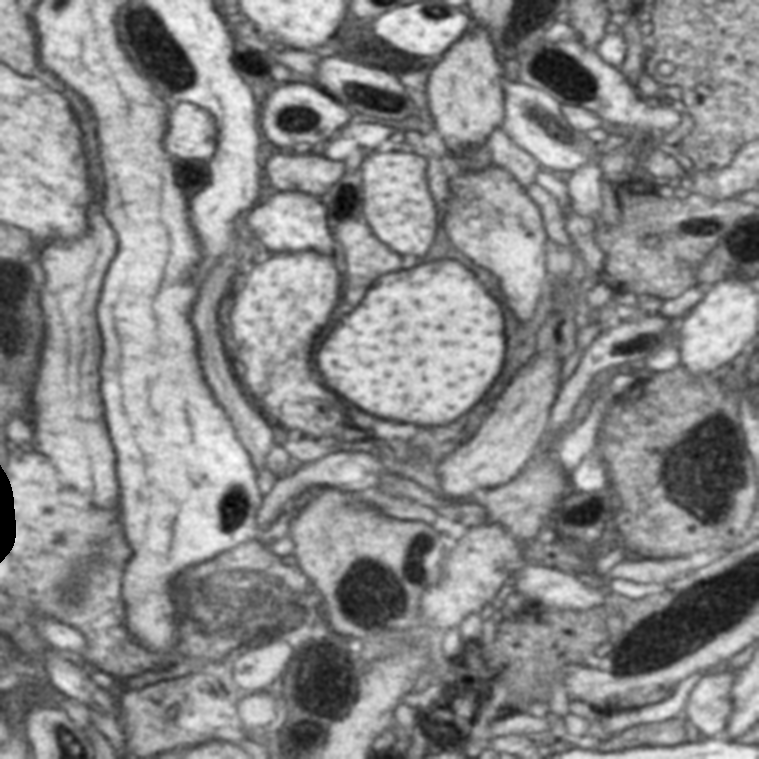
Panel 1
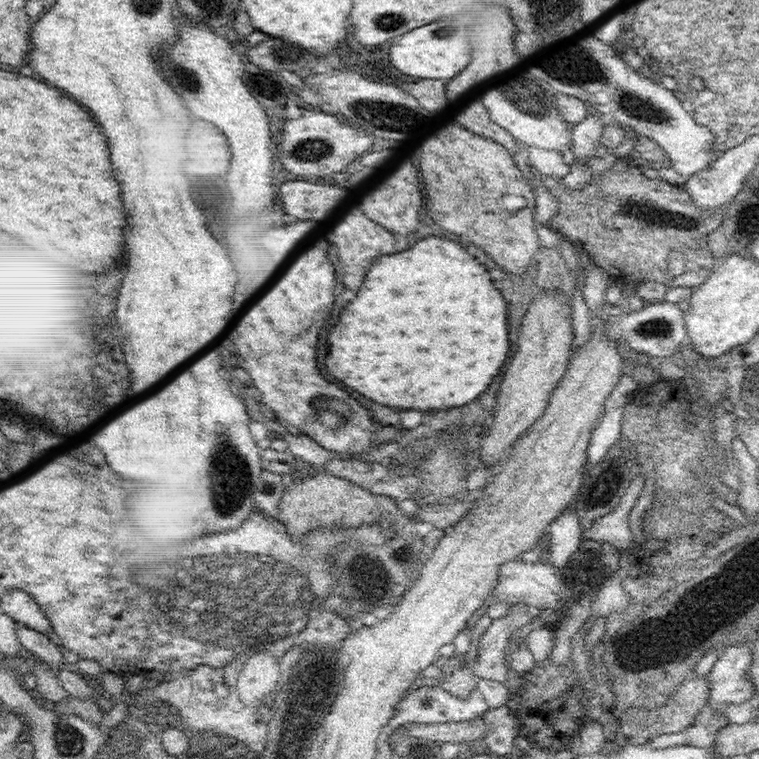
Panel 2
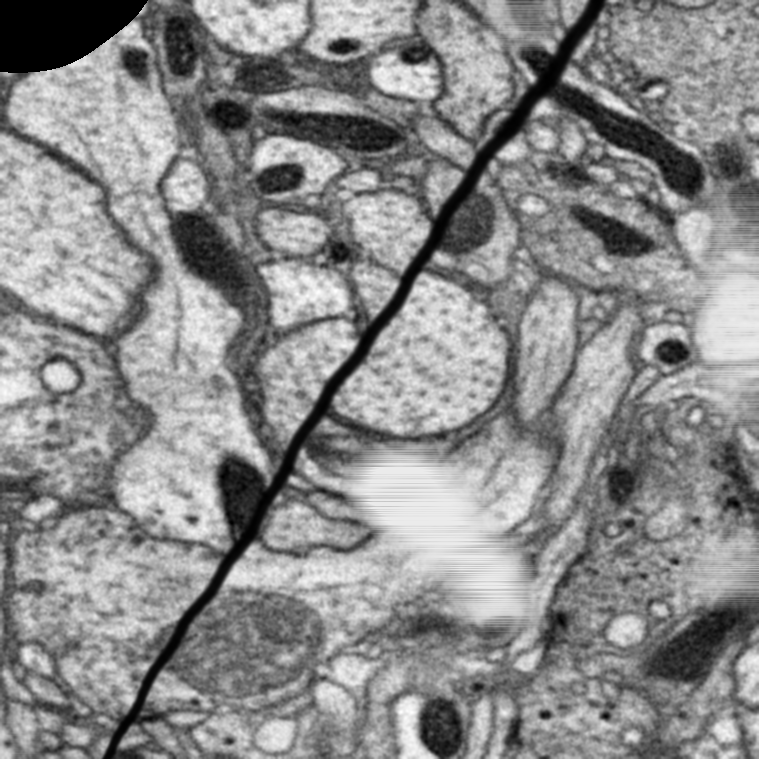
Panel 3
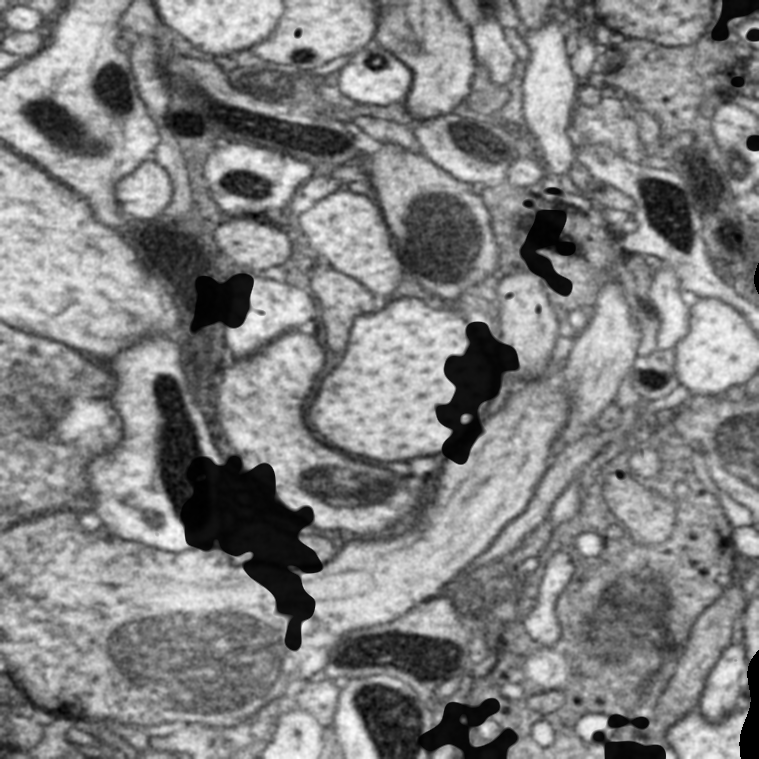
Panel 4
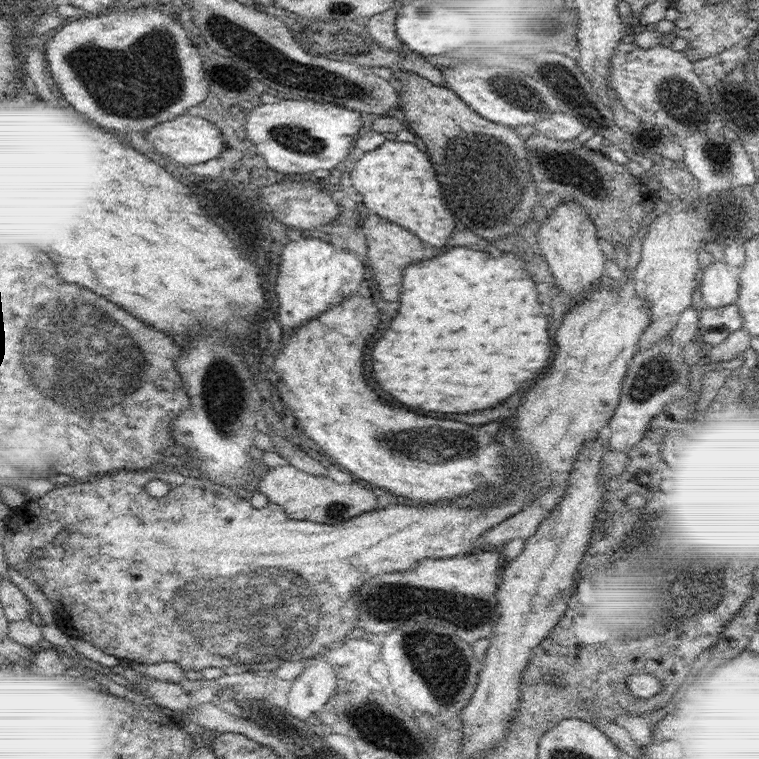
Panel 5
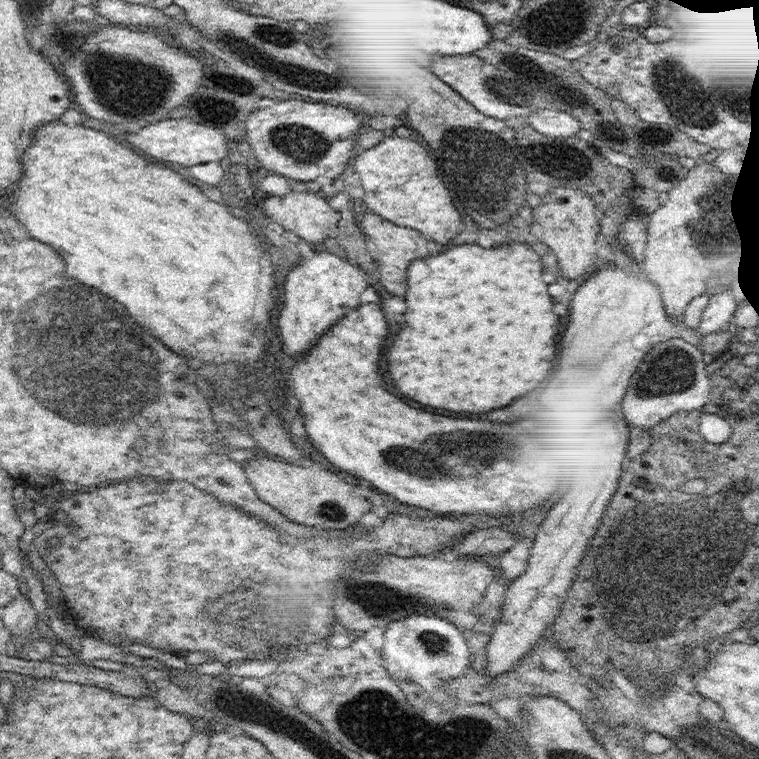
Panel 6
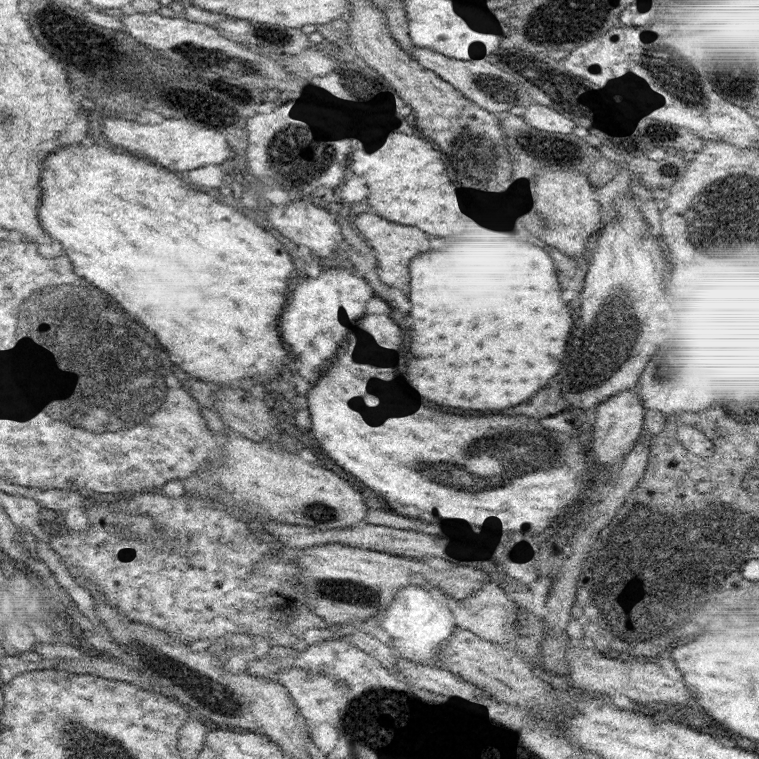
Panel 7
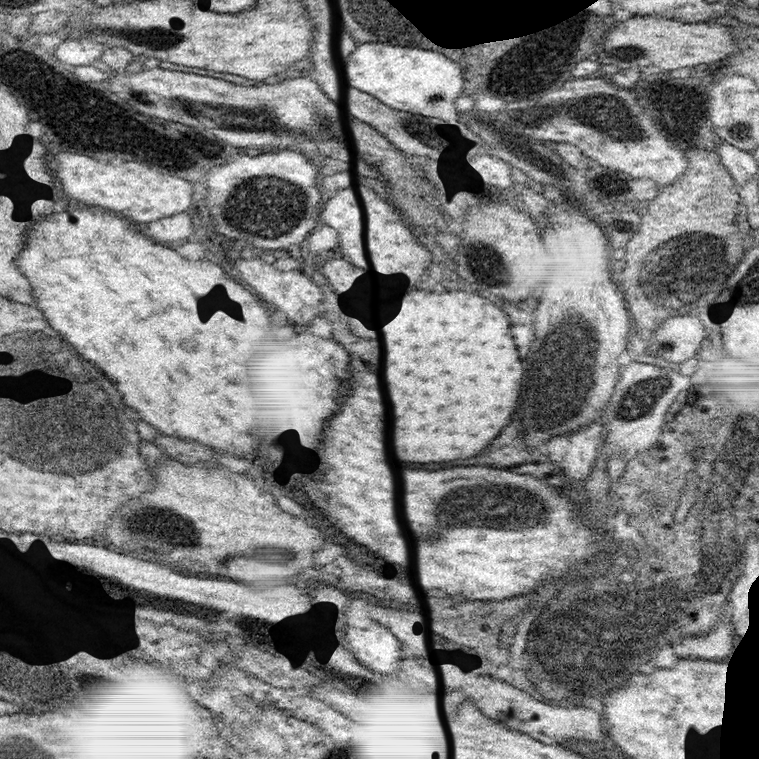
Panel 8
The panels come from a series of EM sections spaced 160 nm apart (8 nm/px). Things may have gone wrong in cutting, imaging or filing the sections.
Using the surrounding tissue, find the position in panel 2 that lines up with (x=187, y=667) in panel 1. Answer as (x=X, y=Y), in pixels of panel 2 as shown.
(x=181, y=659)

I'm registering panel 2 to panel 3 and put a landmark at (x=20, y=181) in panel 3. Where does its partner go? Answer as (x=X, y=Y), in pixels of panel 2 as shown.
(x=37, y=131)

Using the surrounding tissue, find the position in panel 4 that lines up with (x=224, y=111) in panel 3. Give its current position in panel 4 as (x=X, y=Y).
(x=191, y=115)

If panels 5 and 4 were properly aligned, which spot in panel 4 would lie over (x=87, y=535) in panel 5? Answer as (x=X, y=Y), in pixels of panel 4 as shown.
(x=42, y=585)

